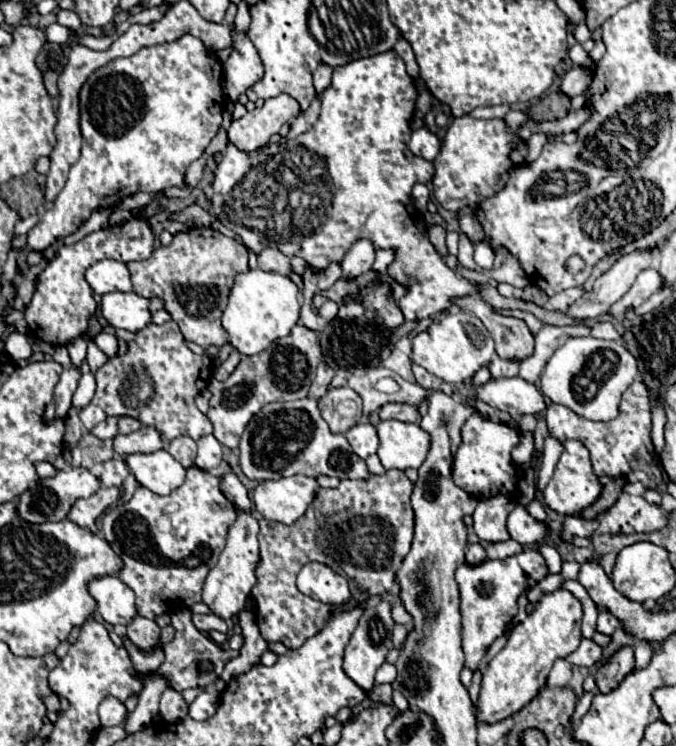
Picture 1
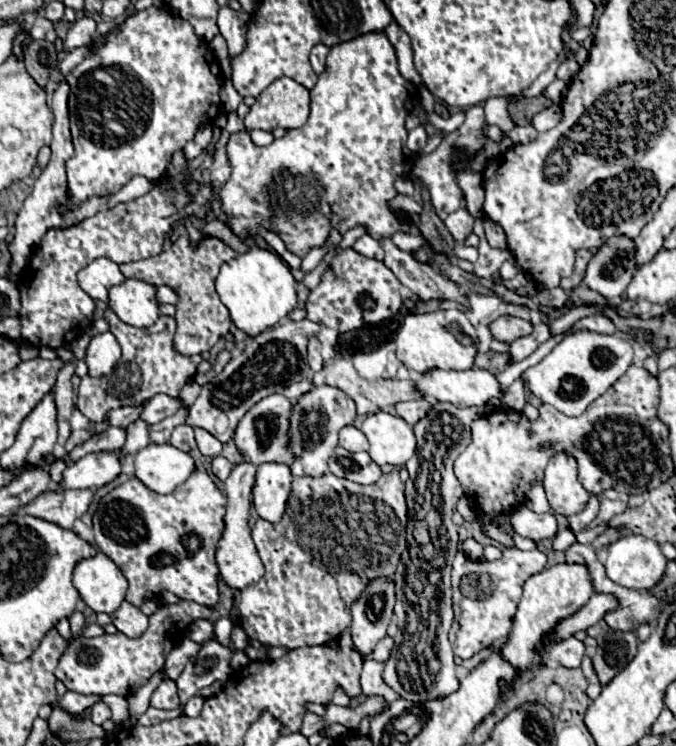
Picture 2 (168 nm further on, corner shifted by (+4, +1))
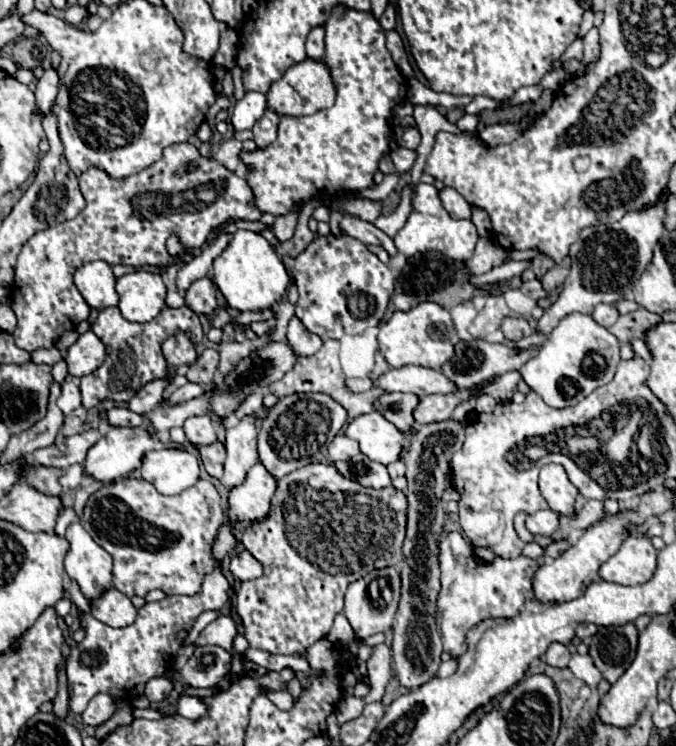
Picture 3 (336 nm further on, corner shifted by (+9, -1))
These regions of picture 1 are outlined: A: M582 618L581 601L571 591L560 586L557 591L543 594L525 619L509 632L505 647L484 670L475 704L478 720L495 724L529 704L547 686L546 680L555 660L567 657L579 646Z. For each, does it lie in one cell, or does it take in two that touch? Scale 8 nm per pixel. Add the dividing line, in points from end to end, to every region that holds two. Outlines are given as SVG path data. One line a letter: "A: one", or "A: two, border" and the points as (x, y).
A: one

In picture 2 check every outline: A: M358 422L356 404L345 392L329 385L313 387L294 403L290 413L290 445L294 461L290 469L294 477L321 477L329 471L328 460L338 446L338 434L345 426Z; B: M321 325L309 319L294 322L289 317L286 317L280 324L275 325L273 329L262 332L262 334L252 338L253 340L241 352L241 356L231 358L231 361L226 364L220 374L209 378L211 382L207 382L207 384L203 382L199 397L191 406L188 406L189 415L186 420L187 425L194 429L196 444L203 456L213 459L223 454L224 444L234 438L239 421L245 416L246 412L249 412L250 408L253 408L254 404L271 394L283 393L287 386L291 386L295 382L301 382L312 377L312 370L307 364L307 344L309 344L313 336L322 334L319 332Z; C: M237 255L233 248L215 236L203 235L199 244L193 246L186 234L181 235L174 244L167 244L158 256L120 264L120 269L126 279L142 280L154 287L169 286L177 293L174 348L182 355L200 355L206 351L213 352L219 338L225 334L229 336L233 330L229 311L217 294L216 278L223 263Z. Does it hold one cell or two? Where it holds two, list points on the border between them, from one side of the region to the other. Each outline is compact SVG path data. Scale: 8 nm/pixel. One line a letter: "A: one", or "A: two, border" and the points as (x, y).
A: one
B: two, border (193, 428), (198, 426), (206, 429), (223, 444)
C: one

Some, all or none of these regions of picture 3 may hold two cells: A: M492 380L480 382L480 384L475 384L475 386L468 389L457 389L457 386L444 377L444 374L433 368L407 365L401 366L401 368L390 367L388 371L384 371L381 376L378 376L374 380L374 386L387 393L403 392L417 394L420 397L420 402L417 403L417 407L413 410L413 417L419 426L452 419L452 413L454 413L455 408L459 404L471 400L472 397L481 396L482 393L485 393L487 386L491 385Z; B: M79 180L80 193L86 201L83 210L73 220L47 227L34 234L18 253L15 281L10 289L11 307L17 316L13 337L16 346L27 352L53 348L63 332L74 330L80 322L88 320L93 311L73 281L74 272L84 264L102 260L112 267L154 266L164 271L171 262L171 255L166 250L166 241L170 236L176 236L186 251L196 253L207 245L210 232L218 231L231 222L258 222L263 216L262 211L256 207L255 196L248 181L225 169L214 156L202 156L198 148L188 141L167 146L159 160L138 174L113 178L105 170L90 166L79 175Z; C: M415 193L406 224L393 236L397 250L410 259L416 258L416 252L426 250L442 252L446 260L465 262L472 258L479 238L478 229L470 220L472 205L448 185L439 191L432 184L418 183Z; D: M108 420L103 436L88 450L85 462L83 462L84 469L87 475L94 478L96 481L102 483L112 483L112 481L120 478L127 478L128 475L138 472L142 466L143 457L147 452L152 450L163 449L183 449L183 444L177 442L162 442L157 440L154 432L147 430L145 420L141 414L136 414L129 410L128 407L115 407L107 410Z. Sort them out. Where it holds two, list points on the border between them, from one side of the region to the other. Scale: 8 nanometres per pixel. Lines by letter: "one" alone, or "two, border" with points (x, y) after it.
A: two, border (457, 389), (453, 389), (448, 393), (430, 393), (420, 397)
B: one
C: two, border (439, 191), (438, 197), (441, 205), (453, 217), (469, 220)
D: two, border (144, 423), (142, 422), (134, 426), (108, 425)

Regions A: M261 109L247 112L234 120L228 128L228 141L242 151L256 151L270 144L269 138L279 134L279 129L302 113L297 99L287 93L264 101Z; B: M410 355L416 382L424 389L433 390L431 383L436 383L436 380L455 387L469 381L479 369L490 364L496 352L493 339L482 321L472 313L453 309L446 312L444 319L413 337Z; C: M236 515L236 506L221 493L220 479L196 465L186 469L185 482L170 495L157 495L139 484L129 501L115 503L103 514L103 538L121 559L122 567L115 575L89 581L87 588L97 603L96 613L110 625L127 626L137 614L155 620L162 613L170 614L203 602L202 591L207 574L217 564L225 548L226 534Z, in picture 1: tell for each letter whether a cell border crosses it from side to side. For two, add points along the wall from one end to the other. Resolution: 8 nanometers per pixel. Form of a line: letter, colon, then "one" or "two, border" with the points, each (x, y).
A: one
B: two, border (413, 362), (424, 367), (435, 380)
C: two, border (116, 573), (132, 590), (135, 597), (134, 604), (138, 613)

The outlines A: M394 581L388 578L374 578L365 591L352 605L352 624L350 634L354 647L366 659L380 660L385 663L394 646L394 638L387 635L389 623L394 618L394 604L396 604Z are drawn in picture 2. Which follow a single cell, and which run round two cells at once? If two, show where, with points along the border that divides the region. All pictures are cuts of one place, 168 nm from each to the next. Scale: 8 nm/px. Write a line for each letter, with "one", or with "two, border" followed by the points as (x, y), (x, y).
A: two, border (388, 635), (372, 649), (371, 653), (364, 657)

